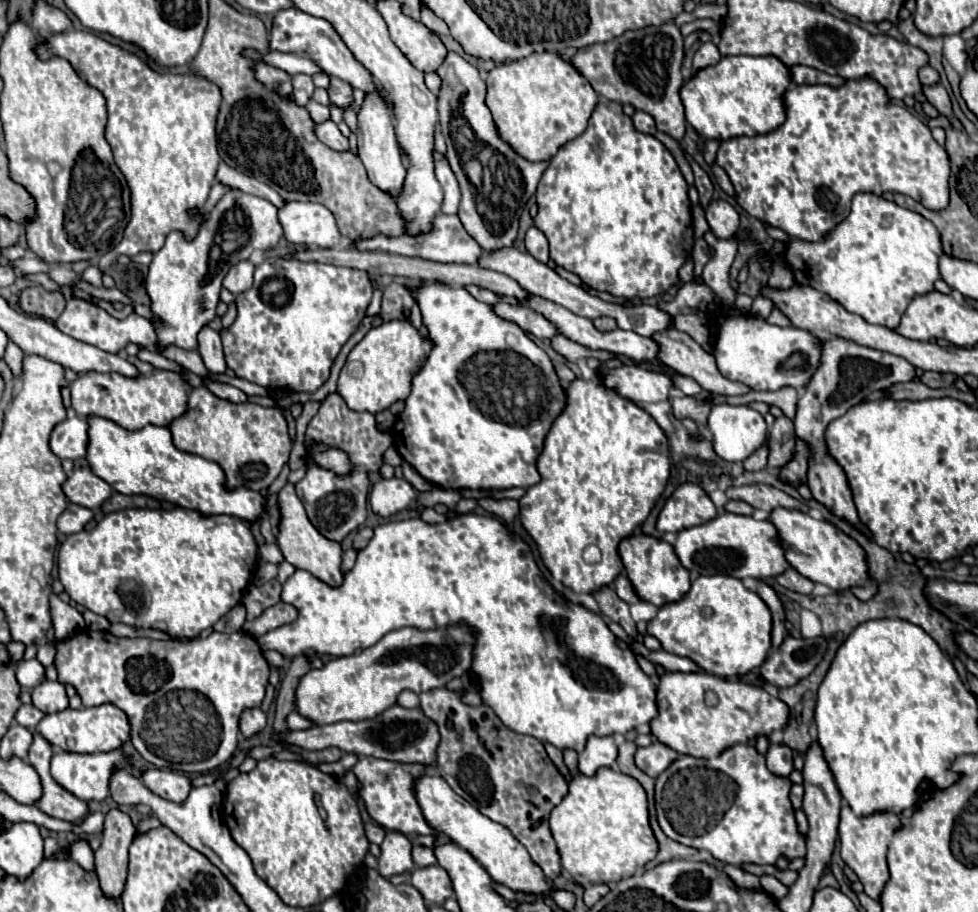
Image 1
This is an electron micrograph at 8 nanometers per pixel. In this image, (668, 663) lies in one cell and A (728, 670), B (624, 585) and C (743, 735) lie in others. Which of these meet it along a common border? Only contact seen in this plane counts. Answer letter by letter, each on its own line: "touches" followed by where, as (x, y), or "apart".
A: touches (682, 656)
B: apart
C: touches (682, 671)

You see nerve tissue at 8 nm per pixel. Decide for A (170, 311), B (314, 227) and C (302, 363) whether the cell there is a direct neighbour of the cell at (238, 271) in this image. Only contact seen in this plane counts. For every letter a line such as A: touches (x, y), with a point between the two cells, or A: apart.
A: touches (231, 267)
B: apart
C: touches (252, 281)

